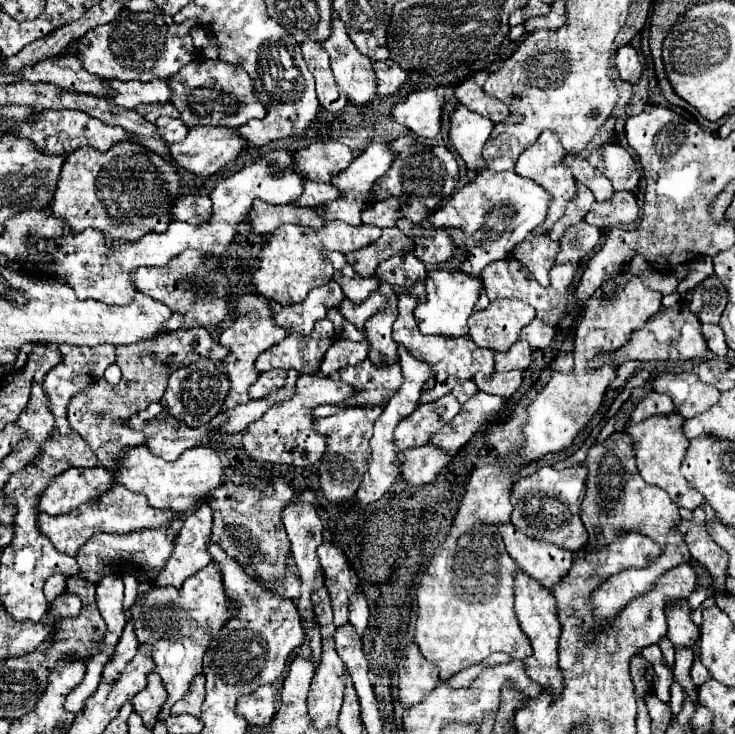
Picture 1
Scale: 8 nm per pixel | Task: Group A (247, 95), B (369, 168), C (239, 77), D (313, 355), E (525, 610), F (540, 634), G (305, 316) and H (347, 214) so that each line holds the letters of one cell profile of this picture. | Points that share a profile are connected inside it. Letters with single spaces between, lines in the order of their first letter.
A C
B H
D
E F
G

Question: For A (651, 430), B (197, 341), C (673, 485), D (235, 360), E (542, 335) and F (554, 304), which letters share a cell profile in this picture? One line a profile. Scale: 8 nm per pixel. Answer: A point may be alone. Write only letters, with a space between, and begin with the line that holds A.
A C
B
D
E
F

